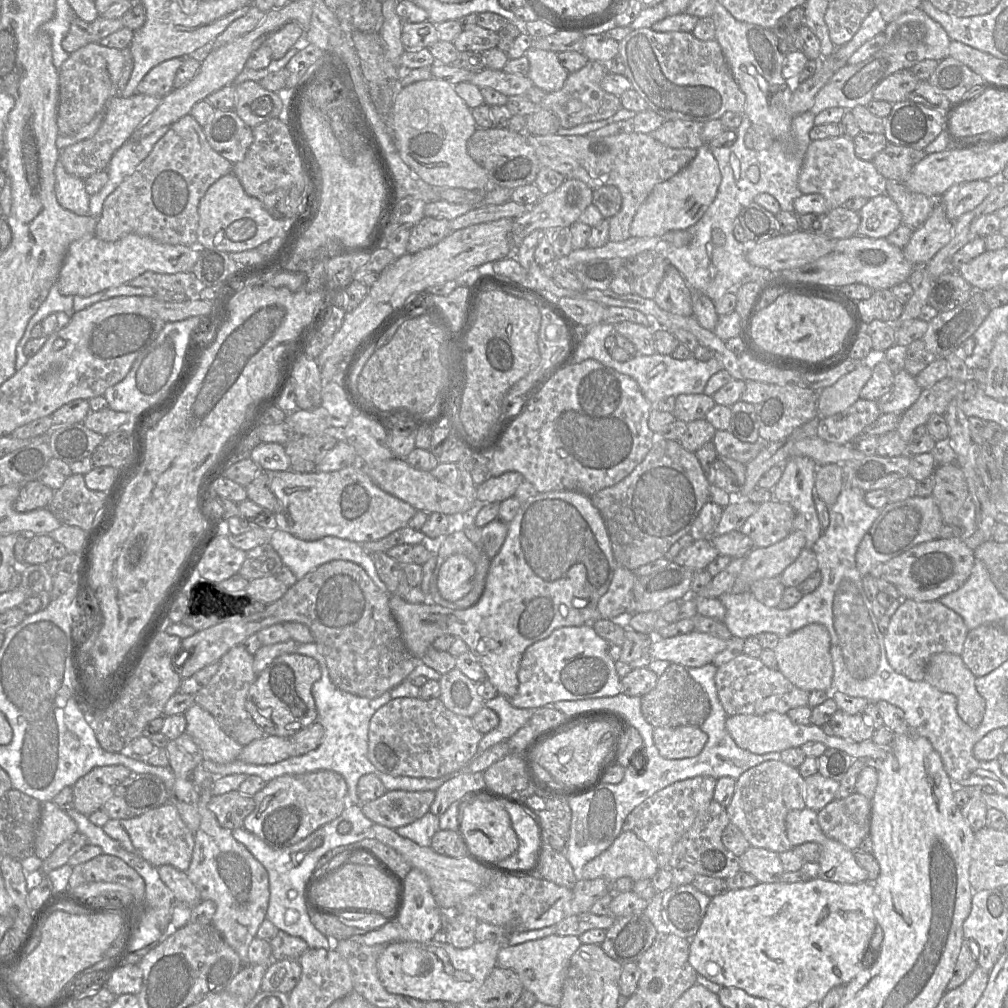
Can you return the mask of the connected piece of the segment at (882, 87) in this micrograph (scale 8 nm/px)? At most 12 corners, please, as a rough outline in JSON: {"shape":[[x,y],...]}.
{"shape":[[910,70],[882,80],[874,100],[891,104],[907,100],[920,80]]}

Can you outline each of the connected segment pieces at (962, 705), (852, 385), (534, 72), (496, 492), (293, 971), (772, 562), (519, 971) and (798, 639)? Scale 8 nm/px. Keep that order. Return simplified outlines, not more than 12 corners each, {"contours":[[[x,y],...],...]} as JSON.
{"contours":[[[960,655],[931,656],[924,681],[957,698],[957,713],[978,727],[985,700]],[[860,365],[817,399],[818,416],[832,416],[860,398],[870,367]],[[530,47],[527,76],[546,93],[569,72],[557,53]],[[508,471],[477,486],[477,503],[513,497],[522,474]],[[273,960],[261,991],[288,995],[298,984],[298,960]],[[793,530],[743,559],[731,592],[749,592],[757,580],[781,576],[806,546]],[[577,936],[503,945],[513,970],[537,1001],[559,1007]],[[809,624],[782,637],[777,669],[808,692],[833,690],[830,635]]]}

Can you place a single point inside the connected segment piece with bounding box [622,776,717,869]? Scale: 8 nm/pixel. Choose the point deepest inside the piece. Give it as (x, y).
(661, 820)

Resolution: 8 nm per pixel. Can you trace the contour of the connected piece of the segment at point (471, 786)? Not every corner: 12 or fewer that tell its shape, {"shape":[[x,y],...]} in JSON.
{"shape":[[455,772],[436,791],[429,812],[454,802],[486,785],[482,772]]}

